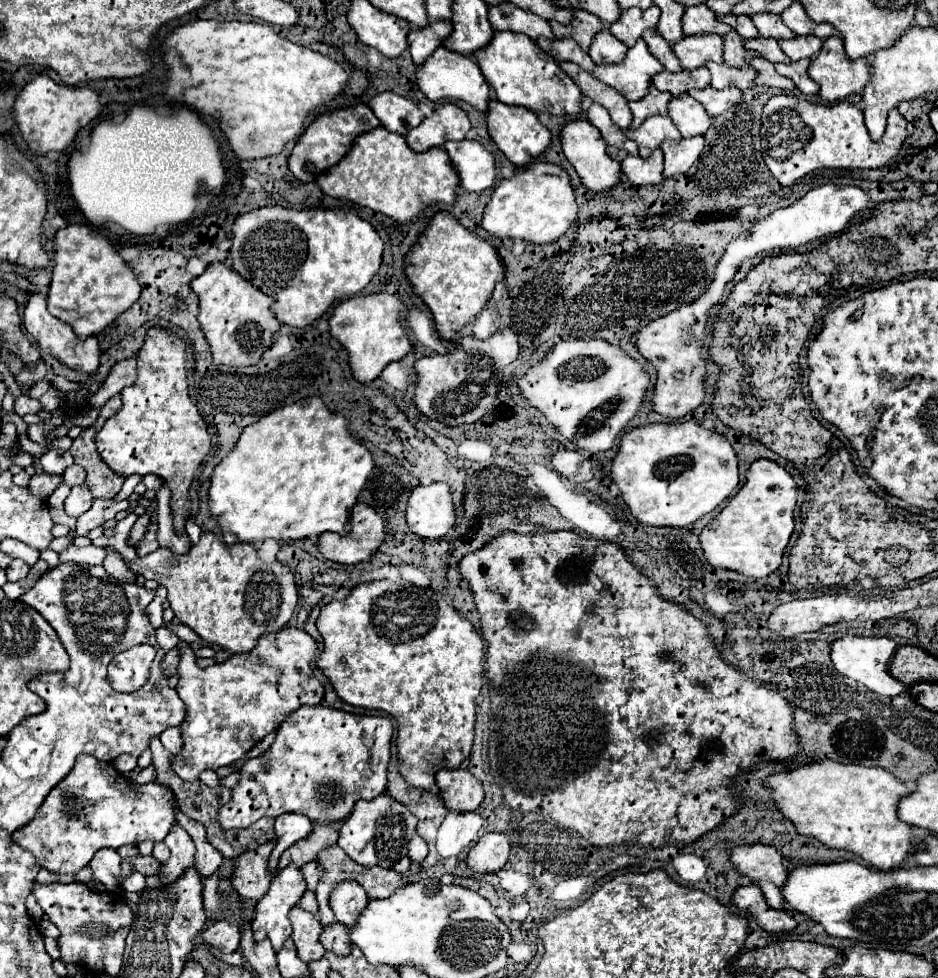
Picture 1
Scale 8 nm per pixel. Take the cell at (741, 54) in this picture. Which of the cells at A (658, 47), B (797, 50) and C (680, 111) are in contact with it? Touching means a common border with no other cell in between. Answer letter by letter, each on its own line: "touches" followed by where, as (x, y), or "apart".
A: apart
B: apart
C: apart

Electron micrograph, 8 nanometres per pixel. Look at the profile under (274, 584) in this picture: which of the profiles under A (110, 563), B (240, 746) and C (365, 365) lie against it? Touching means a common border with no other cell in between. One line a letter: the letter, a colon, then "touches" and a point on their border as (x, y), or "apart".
A: touches (131, 570)
B: touches (258, 639)
C: apart

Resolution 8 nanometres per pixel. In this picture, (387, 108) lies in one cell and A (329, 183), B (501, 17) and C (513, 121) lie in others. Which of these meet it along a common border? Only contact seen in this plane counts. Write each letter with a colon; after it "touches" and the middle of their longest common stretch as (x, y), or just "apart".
A: touches (392, 131)
B: apart
C: apart

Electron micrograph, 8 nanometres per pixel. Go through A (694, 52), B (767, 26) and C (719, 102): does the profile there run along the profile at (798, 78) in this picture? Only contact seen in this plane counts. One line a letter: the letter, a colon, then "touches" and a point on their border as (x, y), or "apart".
A: apart
B: apart
C: apart

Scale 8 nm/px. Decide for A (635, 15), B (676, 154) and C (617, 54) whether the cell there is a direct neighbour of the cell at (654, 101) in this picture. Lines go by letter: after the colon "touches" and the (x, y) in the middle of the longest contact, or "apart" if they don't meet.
A: apart
B: apart
C: apart

